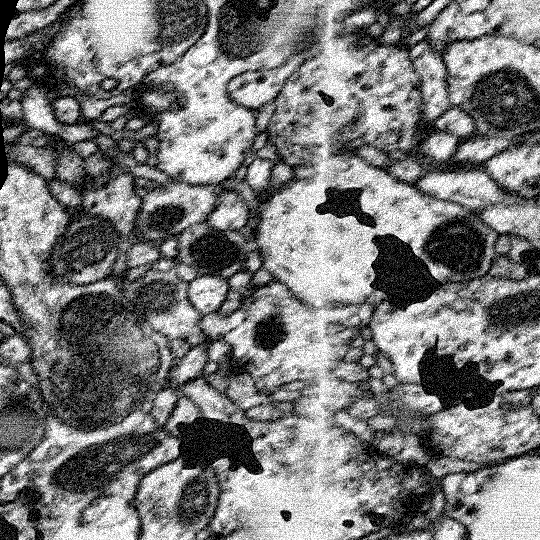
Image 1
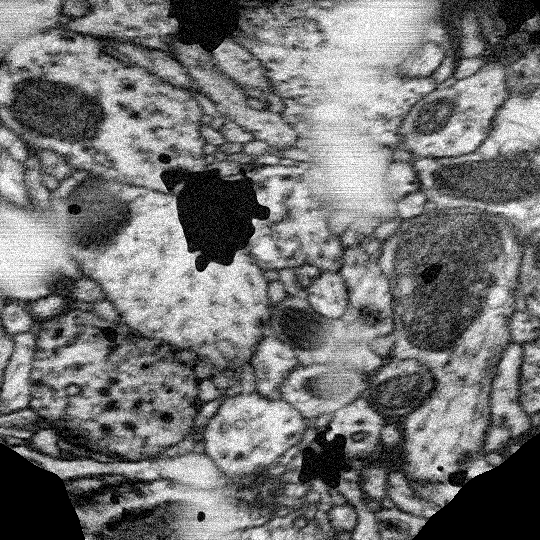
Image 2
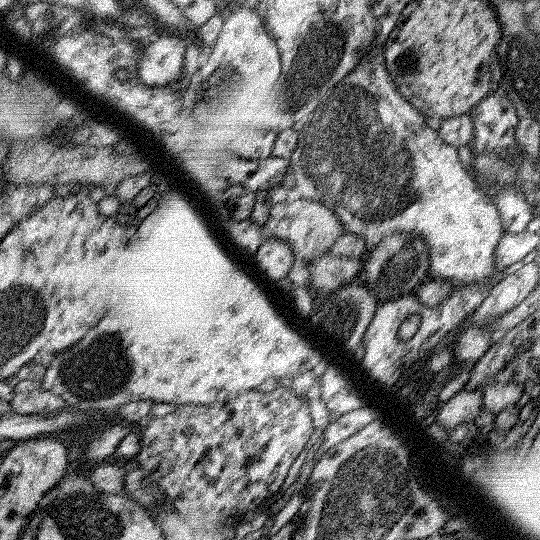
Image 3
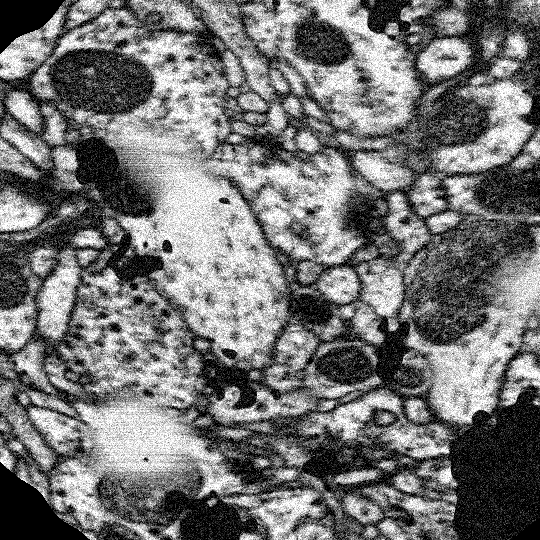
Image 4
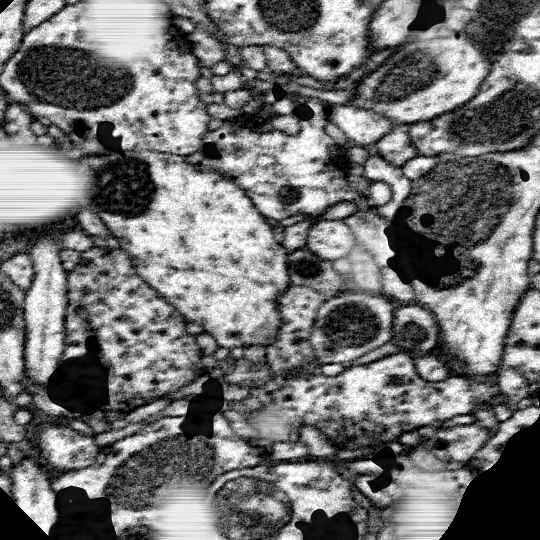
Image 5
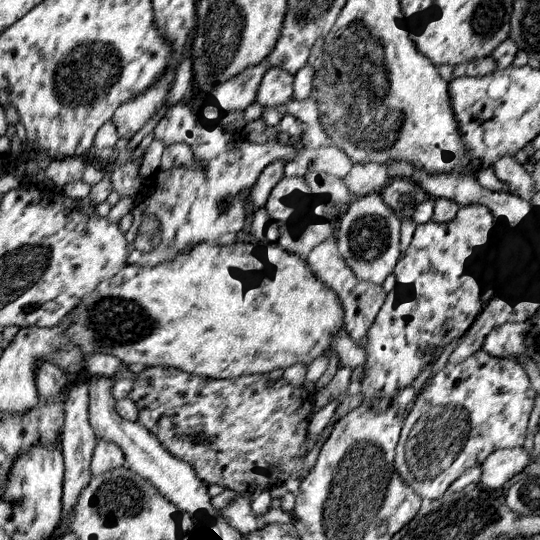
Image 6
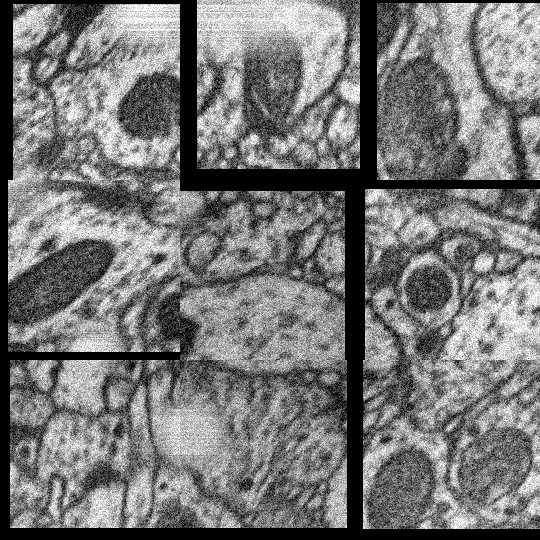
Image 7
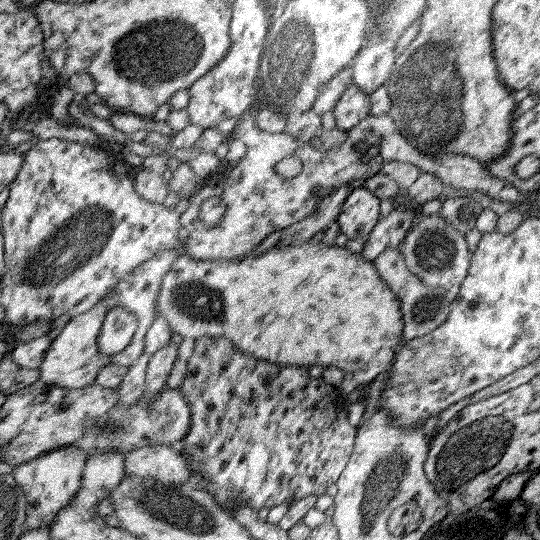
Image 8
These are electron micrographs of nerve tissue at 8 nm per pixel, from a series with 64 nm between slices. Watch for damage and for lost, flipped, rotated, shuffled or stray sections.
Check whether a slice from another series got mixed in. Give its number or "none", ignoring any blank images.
none

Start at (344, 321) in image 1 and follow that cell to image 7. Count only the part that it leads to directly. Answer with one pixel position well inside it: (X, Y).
(249, 242)

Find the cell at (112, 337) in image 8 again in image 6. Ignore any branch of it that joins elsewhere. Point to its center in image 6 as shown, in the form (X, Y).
(25, 264)

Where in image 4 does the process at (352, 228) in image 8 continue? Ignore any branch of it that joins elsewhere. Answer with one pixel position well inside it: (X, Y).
(339, 287)

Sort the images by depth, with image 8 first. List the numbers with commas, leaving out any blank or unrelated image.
8, 7, 6, 5, 4, 3, 2, 1

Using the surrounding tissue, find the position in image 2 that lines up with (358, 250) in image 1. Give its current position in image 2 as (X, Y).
(180, 240)

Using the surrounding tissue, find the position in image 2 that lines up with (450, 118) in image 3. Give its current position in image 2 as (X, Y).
(536, 317)

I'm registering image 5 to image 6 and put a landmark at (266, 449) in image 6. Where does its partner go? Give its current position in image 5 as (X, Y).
(131, 382)

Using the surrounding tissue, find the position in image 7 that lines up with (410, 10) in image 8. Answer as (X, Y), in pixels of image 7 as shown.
(390, 37)

